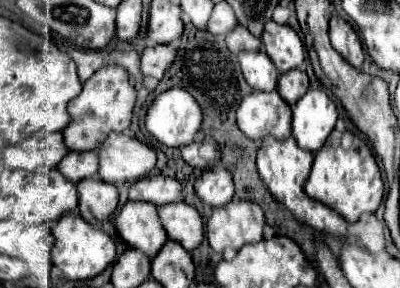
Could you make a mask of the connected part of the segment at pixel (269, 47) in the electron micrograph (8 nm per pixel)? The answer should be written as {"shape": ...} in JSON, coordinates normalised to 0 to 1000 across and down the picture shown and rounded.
{"shape":[[[670,73],[655,122],[660,177],[685,212],[700,253],[740,240],[760,212],[760,149],[725,87]]]}

